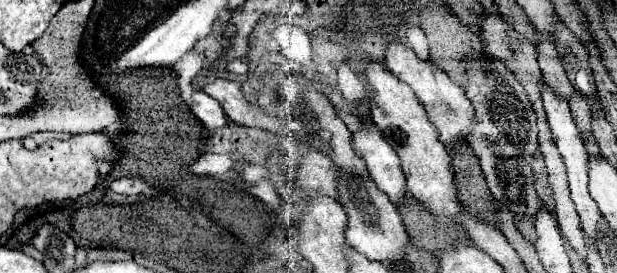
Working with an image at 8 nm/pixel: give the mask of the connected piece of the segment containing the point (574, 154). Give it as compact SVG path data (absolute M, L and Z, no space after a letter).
M544 84L544 90L542 90L542 100L544 100L544 108L546 108L546 116L548 116L548 124L552 128L552 136L554 136L554 142L564 158L564 164L568 168L568 182L570 182L570 192L572 192L572 200L576 204L576 210L578 210L578 216L582 220L582 228L584 232L590 236L592 242L596 242L596 232L598 232L598 220L600 220L600 212L598 212L598 206L596 202L592 200L590 192L588 192L588 152L586 152L586 146L582 142L582 138L578 136L578 128L572 120L572 114L570 114L570 108L568 104L562 104L562 100L558 100L554 96L554 92L550 92L550 88L546 88Z

